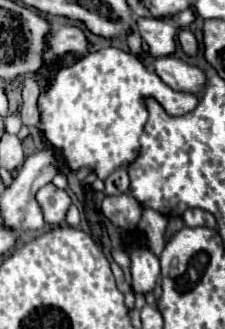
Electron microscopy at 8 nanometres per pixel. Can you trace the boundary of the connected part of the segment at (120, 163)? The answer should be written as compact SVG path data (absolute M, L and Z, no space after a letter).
M114 46L102 48L96 52L88 52L72 66L58 68L50 84L40 90L38 96L40 122L36 124L36 128L44 134L48 144L60 152L62 160L70 166L70 170L90 168L100 180L106 180L114 170L128 168L138 158L140 136L148 122L148 108L146 108L148 98L154 98L170 116L184 116L192 112L198 104L198 96L172 90L168 84L160 80L160 76L150 72L134 54Z

